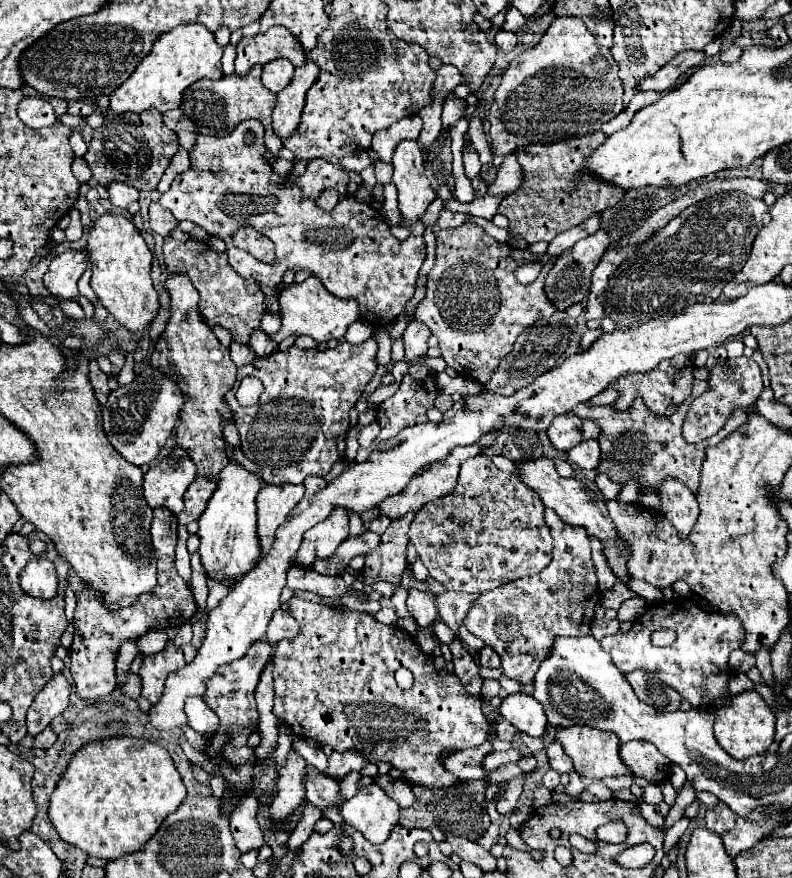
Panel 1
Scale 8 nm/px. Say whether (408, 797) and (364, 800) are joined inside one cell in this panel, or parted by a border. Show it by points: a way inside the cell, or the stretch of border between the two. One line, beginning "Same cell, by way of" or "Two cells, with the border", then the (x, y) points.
Two cells, with the border (374, 784), (378, 785), (389, 797), (391, 797), (391, 799), (393, 799), (393, 801), (396, 801), (400, 805), (400, 808)

